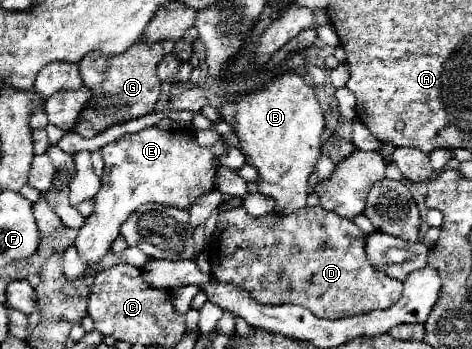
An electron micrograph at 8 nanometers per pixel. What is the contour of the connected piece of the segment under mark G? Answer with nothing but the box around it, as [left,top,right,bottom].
[75,42,163,138]

